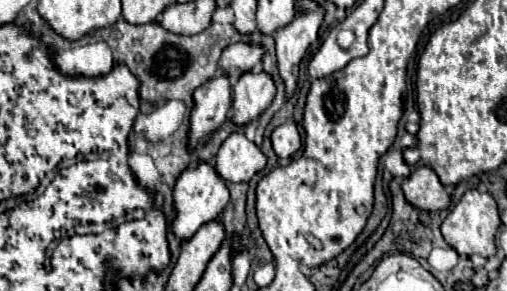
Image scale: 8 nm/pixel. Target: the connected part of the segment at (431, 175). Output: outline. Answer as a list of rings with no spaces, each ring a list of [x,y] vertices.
[[[419,164],[413,174],[403,182],[403,192],[415,208],[437,212],[441,208],[449,208],[451,196],[447,194],[445,186],[439,182],[437,174],[425,166]]]

